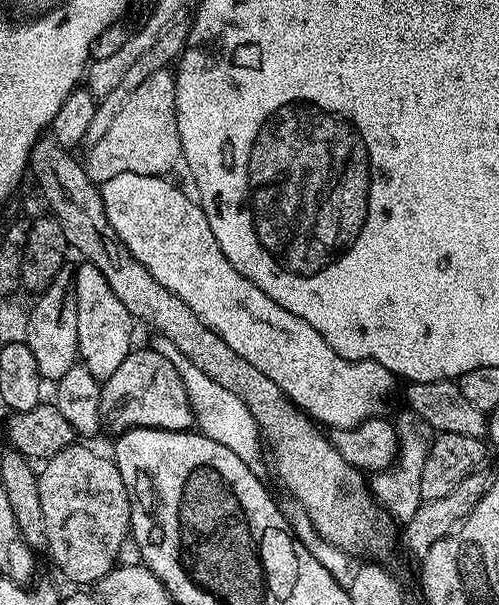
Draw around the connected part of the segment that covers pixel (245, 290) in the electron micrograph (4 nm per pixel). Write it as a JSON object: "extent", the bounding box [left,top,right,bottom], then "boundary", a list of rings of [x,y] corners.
{"extent":[99,174,394,429],"boundary":[[[117,174],[110,178],[110,182],[99,185],[100,197],[104,203],[106,218],[110,218],[110,226],[116,231],[116,236],[130,250],[130,254],[166,290],[178,294],[194,314],[204,321],[204,325],[214,330],[254,370],[266,374],[274,386],[283,390],[284,395],[296,405],[300,411],[305,412],[317,425],[329,424],[329,429],[353,428],[368,419],[370,416],[379,416],[385,410],[388,399],[392,396],[392,383],[394,377],[386,366],[382,366],[373,360],[347,360],[334,350],[310,326],[310,322],[302,322],[298,314],[290,314],[290,310],[282,310],[254,282],[250,282],[222,254],[218,246],[218,238],[210,230],[210,222],[206,222],[206,214],[200,208],[199,203],[191,195],[187,196],[180,188],[175,188],[164,176],[147,176],[146,174]]]}

